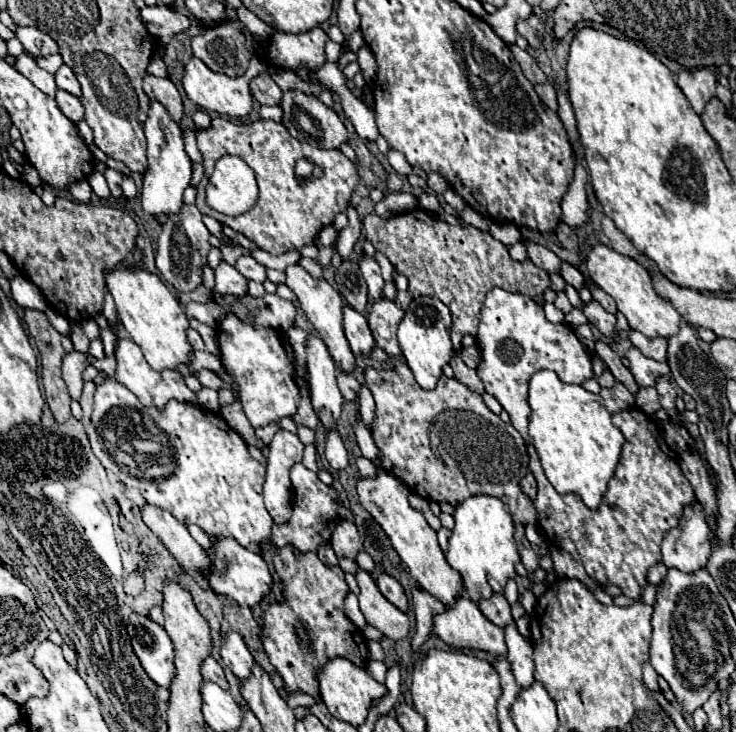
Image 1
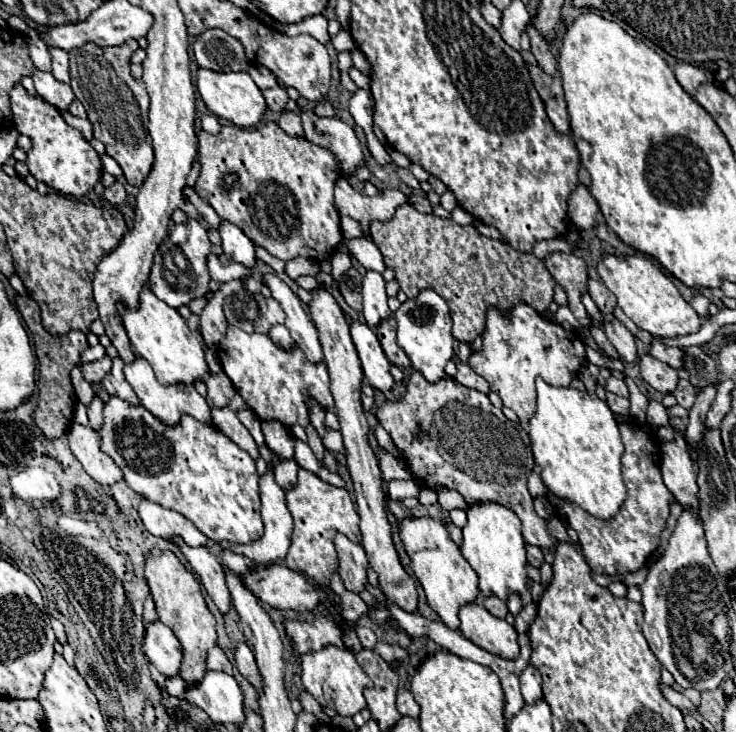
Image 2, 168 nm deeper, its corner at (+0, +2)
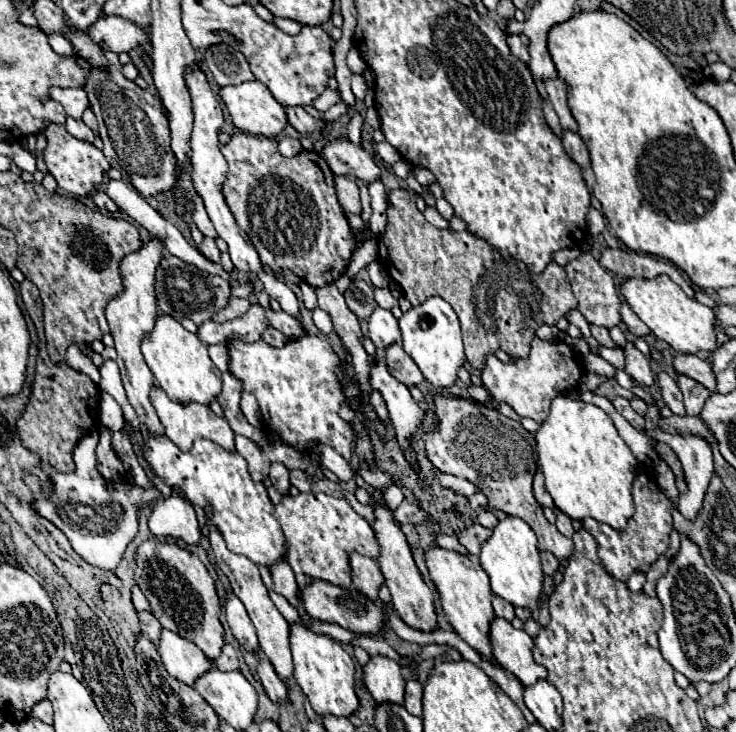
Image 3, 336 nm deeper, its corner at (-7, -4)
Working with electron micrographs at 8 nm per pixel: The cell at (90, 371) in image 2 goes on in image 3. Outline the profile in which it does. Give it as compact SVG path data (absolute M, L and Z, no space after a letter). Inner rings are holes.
M73 344L73 346L69 346L69 348L67 348L65 362L67 362L71 368L77 368L77 370L85 372L85 374L95 382L95 384L99 384L99 380L101 380L99 368L91 362L91 358L89 358L89 356L85 356L85 354L81 352L81 348L79 348L77 344Z

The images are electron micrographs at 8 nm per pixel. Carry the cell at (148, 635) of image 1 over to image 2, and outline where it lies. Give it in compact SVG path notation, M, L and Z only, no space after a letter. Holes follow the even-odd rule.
M160 620L152 622L150 628L144 634L142 642L144 654L152 666L156 666L158 672L164 676L176 676L180 672L182 662L182 646L178 638L172 634L168 626L164 626Z

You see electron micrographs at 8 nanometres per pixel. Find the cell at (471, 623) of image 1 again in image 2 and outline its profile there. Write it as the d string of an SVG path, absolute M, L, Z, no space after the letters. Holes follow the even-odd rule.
M472 602L460 610L460 632L476 646L500 658L514 660L520 654L518 634L506 620L494 618L484 606Z

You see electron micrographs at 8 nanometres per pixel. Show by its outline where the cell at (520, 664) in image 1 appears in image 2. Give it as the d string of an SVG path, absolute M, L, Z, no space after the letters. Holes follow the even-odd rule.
M528 666L520 676L520 690L524 696L524 702L538 702L542 698L542 676L534 666Z

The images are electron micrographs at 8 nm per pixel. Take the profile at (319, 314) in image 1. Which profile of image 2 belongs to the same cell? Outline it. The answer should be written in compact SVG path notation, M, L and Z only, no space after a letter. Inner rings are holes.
M316 288L312 290L312 304L310 304L310 316L316 324L318 338L324 352L324 362L328 366L330 374L330 392L336 402L336 414L340 420L340 432L344 436L344 448L346 448L346 462L348 470L354 482L354 494L356 494L356 506L360 514L360 532L362 532L362 546L366 550L370 566L376 570L380 578L380 588L386 594L390 602L400 606L406 612L416 612L418 608L418 592L414 580L408 576L404 566L400 564L398 552L392 542L392 528L388 522L388 508L386 508L386 490L384 490L384 478L378 466L378 458L368 442L368 422L364 416L364 408L360 402L360 386L364 380L362 364L358 358L358 352L354 348L354 342L350 338L350 328L344 318L344 312L340 310L334 296L324 290Z

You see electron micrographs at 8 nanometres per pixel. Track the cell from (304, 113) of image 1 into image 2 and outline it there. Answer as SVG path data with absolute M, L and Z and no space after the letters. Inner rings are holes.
M310 110L302 114L302 124L306 140L330 150L344 176L354 174L358 166L364 166L364 154L352 126L338 118L318 118Z

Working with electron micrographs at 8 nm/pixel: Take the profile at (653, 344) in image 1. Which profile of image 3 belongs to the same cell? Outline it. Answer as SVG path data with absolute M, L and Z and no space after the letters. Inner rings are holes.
M677 354L677 356L673 358L673 368L675 368L679 374L685 374L685 376L697 380L697 382L703 384L707 390L713 392L715 380L713 380L711 364L709 364L707 360L701 360L701 358L695 356L695 354Z

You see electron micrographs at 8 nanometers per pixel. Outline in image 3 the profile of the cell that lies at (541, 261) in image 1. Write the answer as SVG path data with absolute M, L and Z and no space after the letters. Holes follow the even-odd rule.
M583 252L579 258L575 258L573 262L569 262L565 266L565 272L567 272L567 278L571 282L573 294L577 298L577 310L585 316L585 320L589 324L611 328L611 326L617 326L621 322L621 318L619 318L621 302L619 302L613 278L611 278L611 274L607 270L603 270L599 266L599 262L591 254Z

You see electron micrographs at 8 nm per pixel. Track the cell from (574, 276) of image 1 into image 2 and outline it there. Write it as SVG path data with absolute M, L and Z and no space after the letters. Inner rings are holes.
M582 296L582 302L584 302L584 306L586 306L586 310L588 310L588 314L596 320L596 322L600 322L600 324L604 324L604 316L602 316L602 312L598 310L598 306L594 304L594 300L590 298L590 296Z

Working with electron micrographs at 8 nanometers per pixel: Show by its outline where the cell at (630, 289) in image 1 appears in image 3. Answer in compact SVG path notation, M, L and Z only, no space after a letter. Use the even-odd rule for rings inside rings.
M661 274L653 280L649 278L627 278L621 284L621 296L629 308L649 326L655 338L667 342L673 350L685 354L697 354L701 350L713 352L717 348L717 338L713 330L715 312L697 300L687 298L687 294L667 276Z

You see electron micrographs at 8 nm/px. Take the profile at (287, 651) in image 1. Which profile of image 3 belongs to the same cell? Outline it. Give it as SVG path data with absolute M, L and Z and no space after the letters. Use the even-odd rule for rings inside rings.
M351 552L349 564L351 564L351 580L353 580L355 588L367 598L377 598L377 592L379 592L381 584L385 582L377 562L373 558Z

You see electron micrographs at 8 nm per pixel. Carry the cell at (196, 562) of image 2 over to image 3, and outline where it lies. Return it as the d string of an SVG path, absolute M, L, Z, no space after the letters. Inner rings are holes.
M233 592L225 594L225 614L227 614L227 624L233 632L233 636L239 640L239 644L251 652L257 652L259 644L257 644L255 628L247 616L245 606Z

